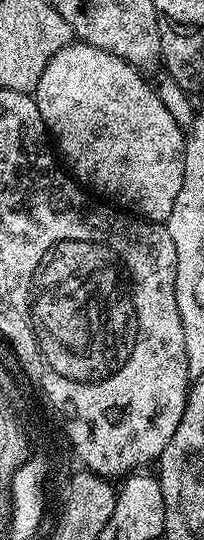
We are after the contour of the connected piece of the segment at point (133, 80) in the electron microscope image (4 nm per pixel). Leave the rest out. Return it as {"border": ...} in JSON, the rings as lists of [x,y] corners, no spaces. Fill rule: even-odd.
{"border":[[[71,43],[52,55],[32,96],[61,164],[83,190],[119,210],[165,223],[172,215],[172,207],[176,207],[176,195],[180,195],[184,183],[187,134],[172,119],[168,107],[164,107],[157,88],[142,77],[145,76],[134,66],[100,47]]]}

